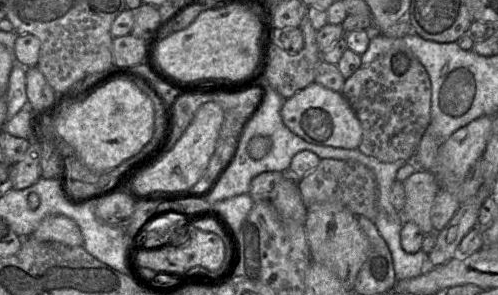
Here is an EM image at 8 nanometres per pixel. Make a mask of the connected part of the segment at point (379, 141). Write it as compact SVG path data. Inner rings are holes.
M406 46L391 48L369 65L361 66L345 81L343 96L347 99L362 128L358 149L382 162L412 161L431 120L431 82L425 67Z

